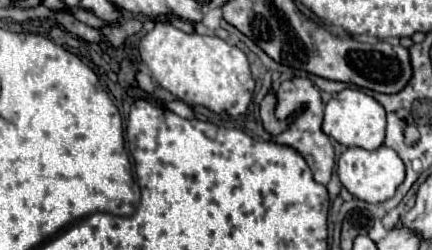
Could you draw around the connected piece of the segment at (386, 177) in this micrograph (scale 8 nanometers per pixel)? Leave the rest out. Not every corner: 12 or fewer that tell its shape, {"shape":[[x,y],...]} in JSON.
{"shape":[[348,147],[342,185],[366,203],[390,199],[404,163],[390,147]]}

